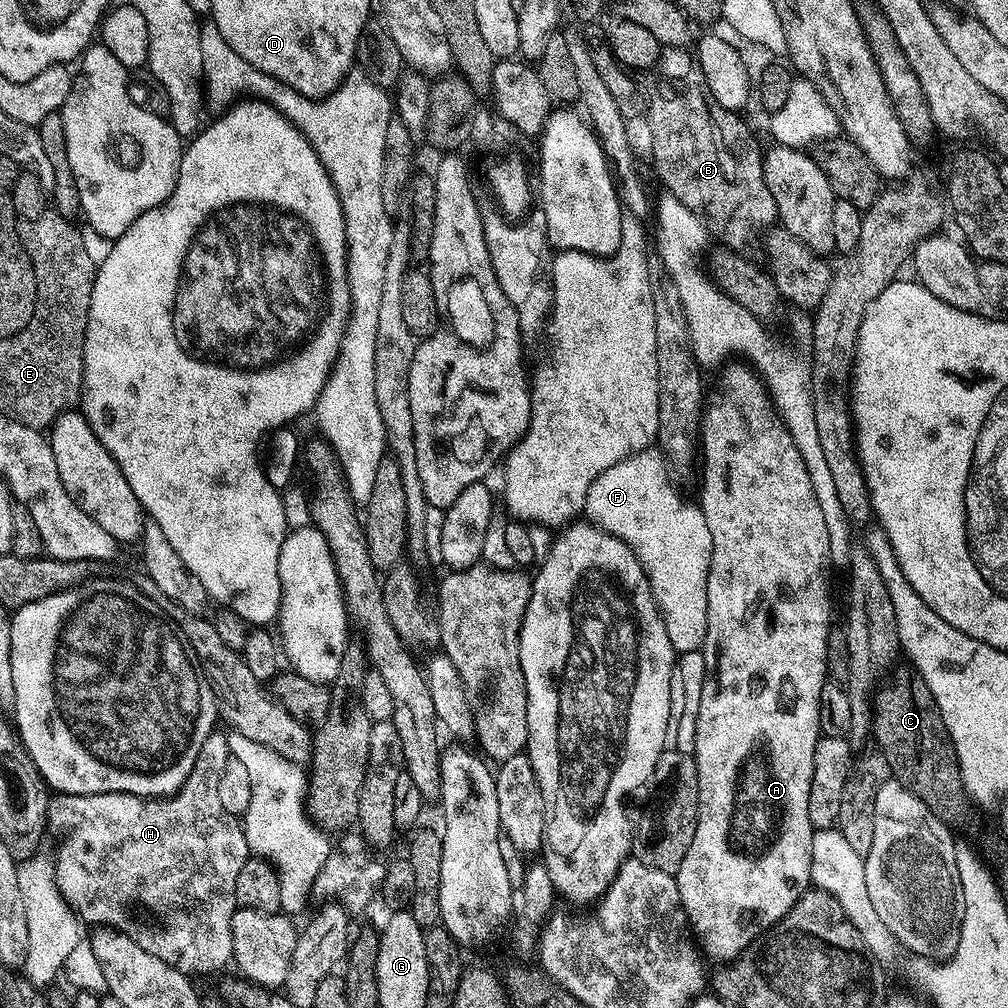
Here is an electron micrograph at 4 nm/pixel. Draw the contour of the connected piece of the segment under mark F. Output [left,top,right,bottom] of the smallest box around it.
[583,446,710,755]

